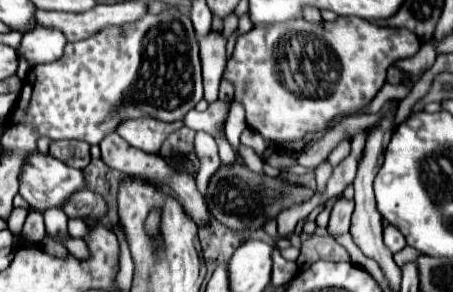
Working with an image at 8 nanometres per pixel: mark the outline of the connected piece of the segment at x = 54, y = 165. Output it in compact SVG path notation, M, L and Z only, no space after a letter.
M33 152L25 166L23 166L23 172L19 176L19 182L21 182L21 188L19 188L19 194L29 202L31 210L27 214L27 220L23 224L23 230L21 230L21 236L39 244L43 240L43 212L47 208L59 208L63 210L65 204L69 202L69 198L83 190L85 188L85 176L83 176L83 170L77 170L77 168L71 168L67 164L63 164L61 160L53 158L51 154L39 154L39 152Z

